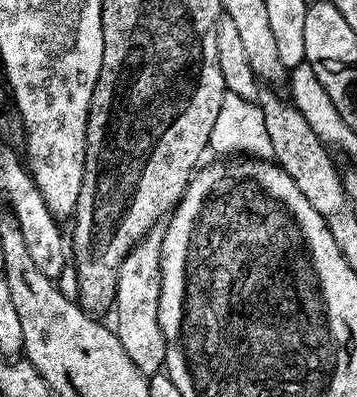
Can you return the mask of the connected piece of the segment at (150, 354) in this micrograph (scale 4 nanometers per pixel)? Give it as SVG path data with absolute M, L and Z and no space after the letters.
M152 230L131 247L119 267L113 305L121 346L125 346L125 354L133 358L133 366L148 378L164 367L167 349L165 334L161 334L161 326L157 322L157 302L161 298L162 241L162 231Z

